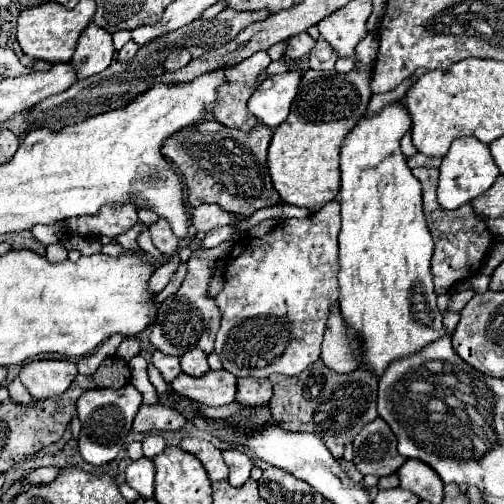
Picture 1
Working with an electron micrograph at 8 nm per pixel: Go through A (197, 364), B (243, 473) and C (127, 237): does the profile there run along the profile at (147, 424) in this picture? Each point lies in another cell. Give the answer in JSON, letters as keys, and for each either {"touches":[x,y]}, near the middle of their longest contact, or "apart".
{"A":"apart","B":"apart","C":"apart"}

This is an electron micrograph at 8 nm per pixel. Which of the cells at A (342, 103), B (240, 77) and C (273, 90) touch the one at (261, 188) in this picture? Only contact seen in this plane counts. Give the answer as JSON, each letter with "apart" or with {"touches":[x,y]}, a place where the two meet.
{"A":{"touches":[269,171]},"B":{"touches":[232,127]},"C":{"touches":[266,125]}}

